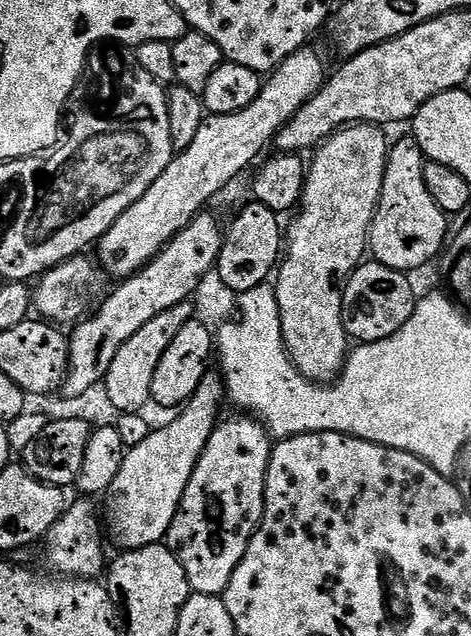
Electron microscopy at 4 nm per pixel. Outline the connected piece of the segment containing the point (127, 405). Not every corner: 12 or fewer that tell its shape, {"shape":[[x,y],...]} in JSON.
{"shape":[[190,303],[145,322],[113,358],[105,385],[120,414],[150,402],[169,342]]}

